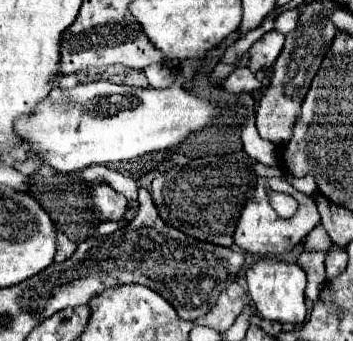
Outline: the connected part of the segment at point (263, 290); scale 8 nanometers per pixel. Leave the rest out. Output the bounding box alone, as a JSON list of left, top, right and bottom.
[246,258,306,324]

